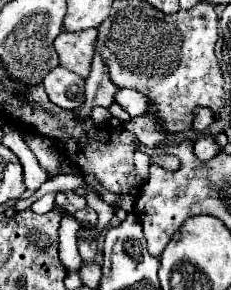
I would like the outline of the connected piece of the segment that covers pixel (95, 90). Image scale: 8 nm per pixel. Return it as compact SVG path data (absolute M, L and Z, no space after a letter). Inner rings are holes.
M96 55L94 61L92 61L92 73L86 79L86 101L74 113L78 117L88 117L92 107L96 107L96 105L102 105L102 107L112 105L112 95L116 91L118 91L118 87L110 81L108 71L106 71L100 55Z

